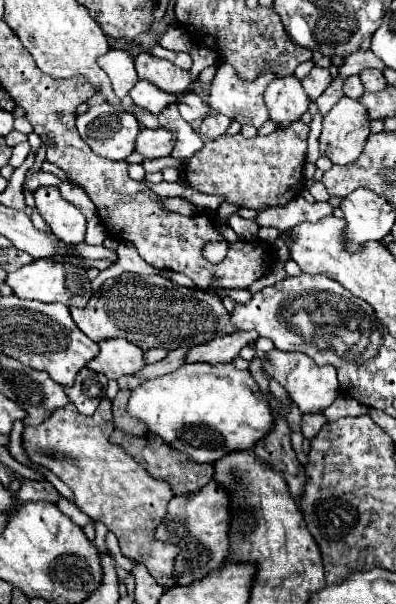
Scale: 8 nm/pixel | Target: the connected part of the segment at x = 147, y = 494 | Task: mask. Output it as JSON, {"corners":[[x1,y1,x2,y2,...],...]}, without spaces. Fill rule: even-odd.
{"corners":[[104,398,92,416,80,416,80,412,68,404,52,412,40,426,26,428,22,438,26,452,32,456,30,460,50,468,74,492,74,504,116,534,122,554,144,564,160,586,172,588,174,560,180,548,158,542,154,532,160,518,166,516,166,504,174,498,174,492,166,480,152,478,130,454,112,444,108,440,112,432,112,404],[40,450,54,450,62,458,46,458]]}

